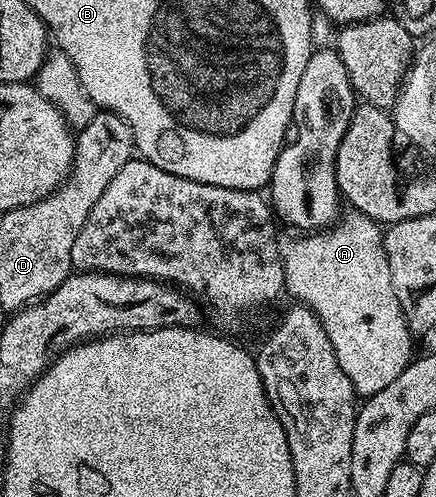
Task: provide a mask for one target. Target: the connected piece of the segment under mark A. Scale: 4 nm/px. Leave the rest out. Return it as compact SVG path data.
M350 211L347 214L346 218L343 216L333 227L327 228L317 235L298 235L295 241L283 240L281 242L282 266L284 267L284 279L286 280L284 289L287 294L290 292L294 296L293 300L295 302L306 305L318 316L324 331L328 331L328 343L332 343L332 351L336 351L336 359L340 363L344 375L348 375L355 394L369 395L376 391L384 391L384 387L388 387L388 383L392 383L392 379L396 379L396 375L400 375L400 371L404 371L404 367L410 364L412 360L412 352L410 353L412 334L409 323L404 319L400 299L396 299L396 291L392 287L392 271L388 271L388 255L384 251L383 226L379 225L377 221L373 221L371 217L366 217L357 211Z

